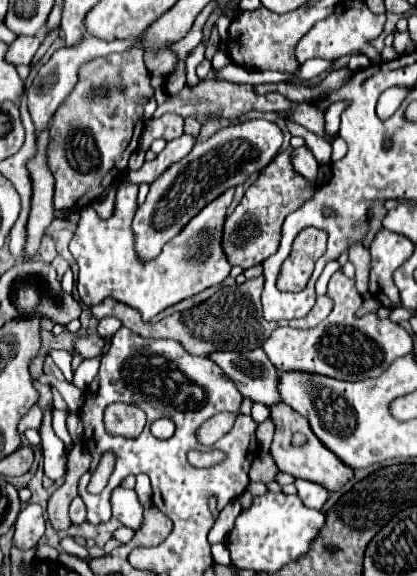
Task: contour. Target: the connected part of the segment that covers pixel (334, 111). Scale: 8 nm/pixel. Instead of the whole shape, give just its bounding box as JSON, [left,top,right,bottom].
[326,100,348,134]

